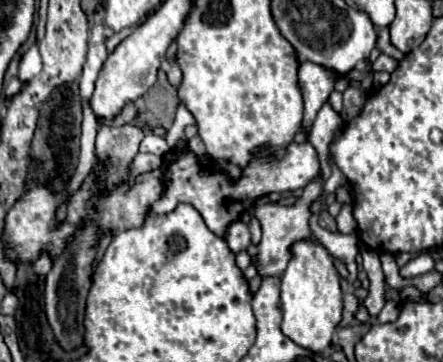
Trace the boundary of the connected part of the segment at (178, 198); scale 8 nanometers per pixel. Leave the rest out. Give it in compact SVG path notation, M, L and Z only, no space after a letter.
M292 143L288 147L288 153L282 159L272 159L268 151L256 155L256 159L244 169L244 177L236 181L230 179L226 173L214 171L212 161L210 163L202 161L198 155L188 151L188 147L184 147L182 151L176 151L176 161L168 165L166 179L164 179L164 185L166 185L164 197L156 201L156 205L152 205L150 213L152 215L170 213L178 203L190 203L200 211L208 229L224 237L224 229L232 221L236 221L240 213L248 211L248 207L252 207L258 197L274 193L274 191L288 193L288 191L302 189L316 177L320 177L320 159L316 149L310 143L308 145Z

